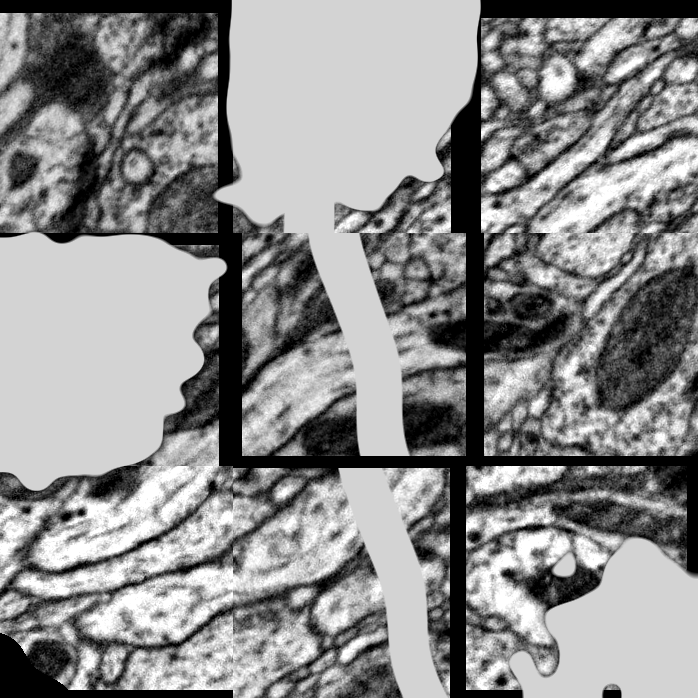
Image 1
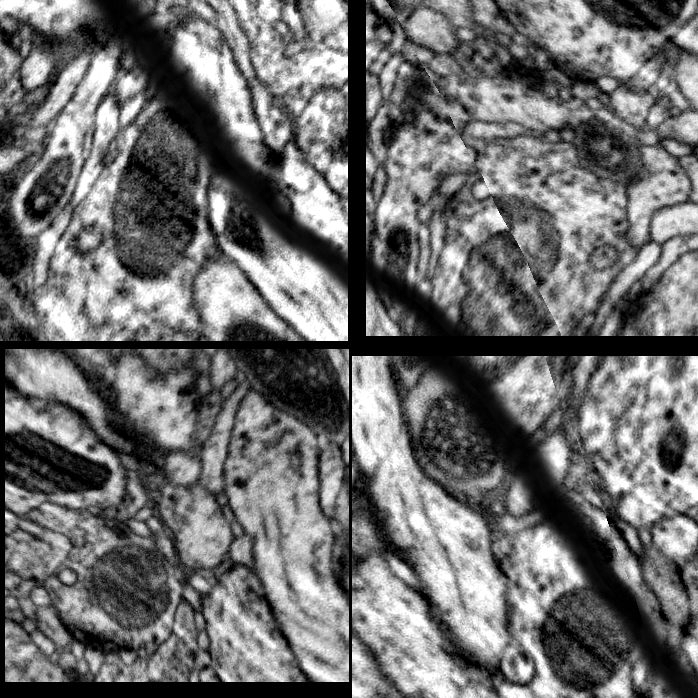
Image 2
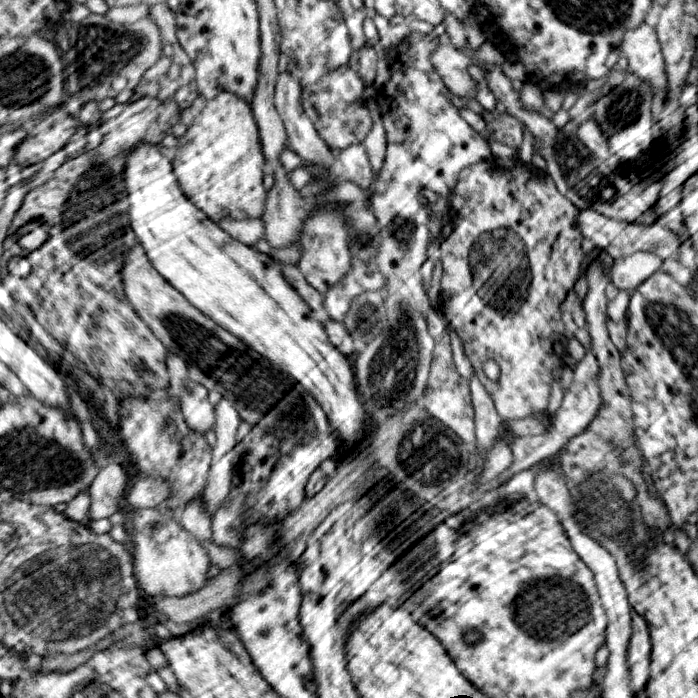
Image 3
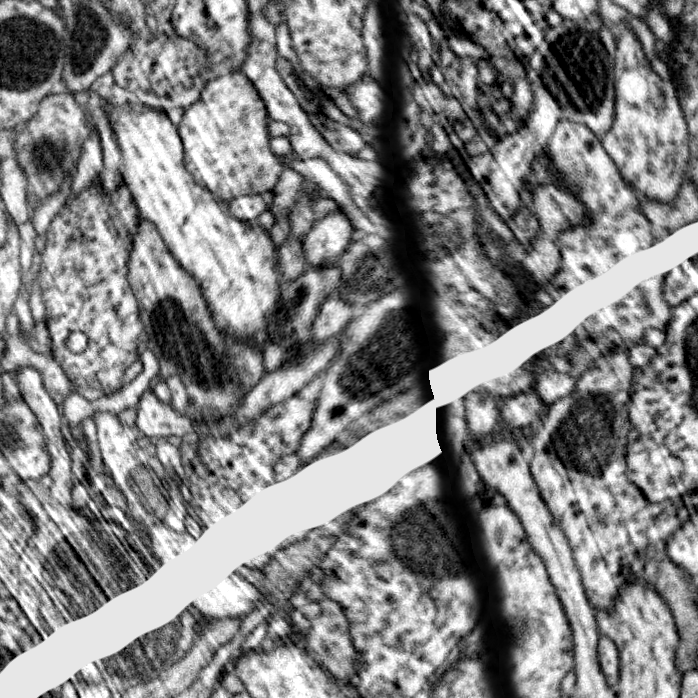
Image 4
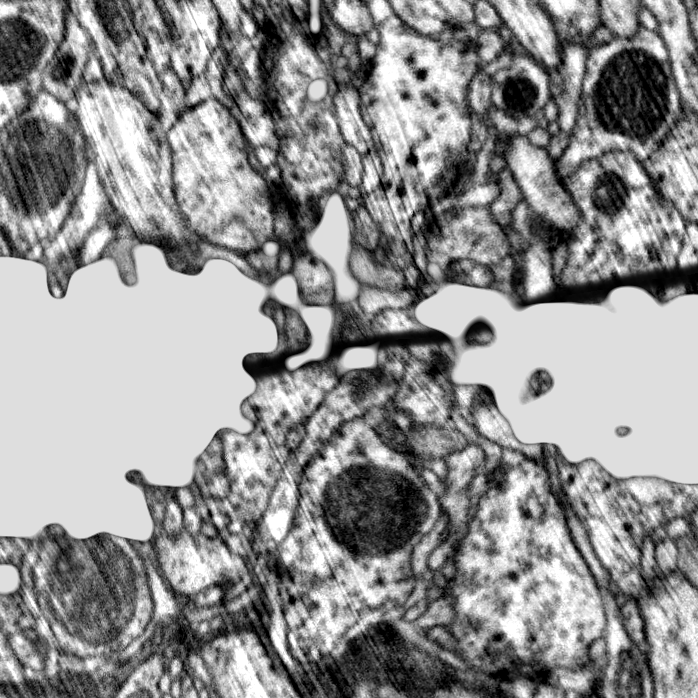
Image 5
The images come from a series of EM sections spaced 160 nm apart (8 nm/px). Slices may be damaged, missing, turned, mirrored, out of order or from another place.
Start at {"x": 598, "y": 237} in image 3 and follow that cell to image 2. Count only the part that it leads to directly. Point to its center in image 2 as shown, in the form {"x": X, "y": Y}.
{"x": 682, "y": 219}

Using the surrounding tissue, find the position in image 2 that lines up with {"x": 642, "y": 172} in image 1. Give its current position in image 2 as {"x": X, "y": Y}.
{"x": 229, "y": 110}

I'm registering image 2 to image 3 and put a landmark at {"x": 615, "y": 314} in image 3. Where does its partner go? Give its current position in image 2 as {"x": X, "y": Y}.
{"x": 636, "y": 282}

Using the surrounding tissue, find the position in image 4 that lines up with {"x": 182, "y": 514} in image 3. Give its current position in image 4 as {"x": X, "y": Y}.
{"x": 165, "y": 501}

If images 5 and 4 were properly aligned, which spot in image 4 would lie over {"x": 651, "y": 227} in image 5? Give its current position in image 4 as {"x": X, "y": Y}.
{"x": 612, "y": 213}

